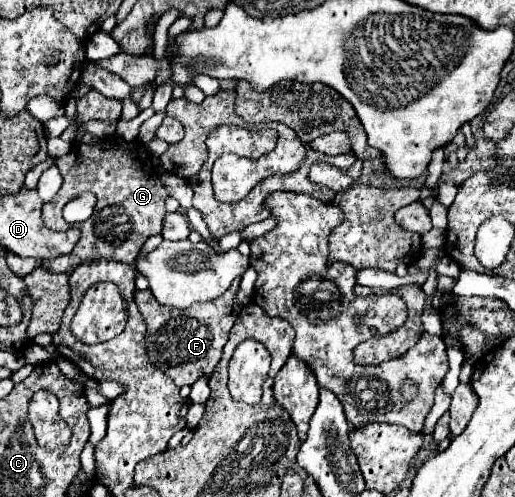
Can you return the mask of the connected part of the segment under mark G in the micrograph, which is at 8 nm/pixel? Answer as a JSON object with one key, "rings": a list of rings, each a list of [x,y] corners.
{"rings":[[[121,137],[95,139],[91,145],[75,141],[71,151],[57,161],[63,175],[63,187],[51,203],[43,205],[43,223],[51,229],[71,227],[71,223],[67,223],[61,215],[63,203],[59,199],[75,199],[81,193],[93,193],[97,197],[97,205],[91,219],[77,223],[81,229],[77,249],[73,249],[69,255],[41,261],[47,271],[69,273],[75,267],[95,259],[125,261],[131,265],[145,239],[161,233],[167,191],[161,185],[157,171],[149,165],[149,157],[141,151],[145,151],[145,147],[139,141],[123,141]]]}

